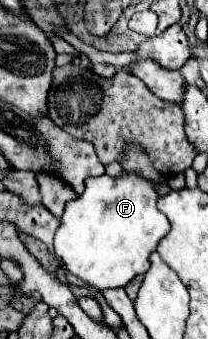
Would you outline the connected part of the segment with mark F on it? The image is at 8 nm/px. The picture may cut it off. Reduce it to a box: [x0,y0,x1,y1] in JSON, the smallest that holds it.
[54,173,170,291]

